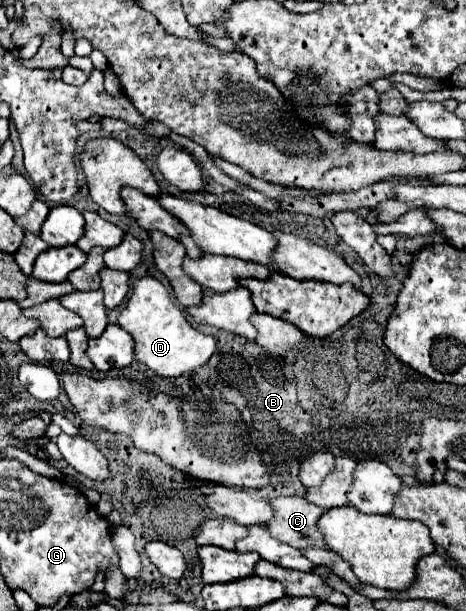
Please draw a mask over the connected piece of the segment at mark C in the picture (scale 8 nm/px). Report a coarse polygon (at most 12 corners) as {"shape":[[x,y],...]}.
{"shape":[[278,496],[272,536],[304,550],[328,550],[318,528],[324,508]]}

